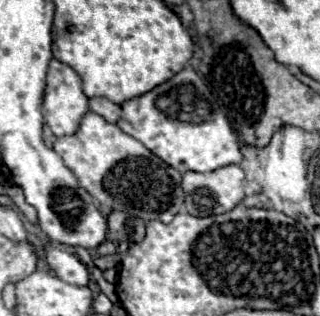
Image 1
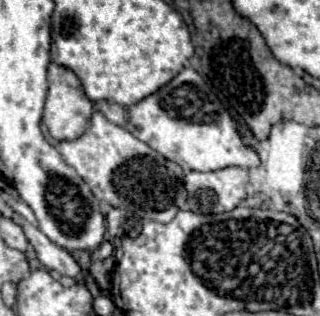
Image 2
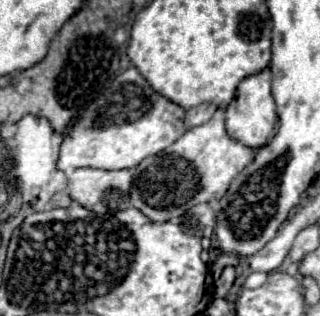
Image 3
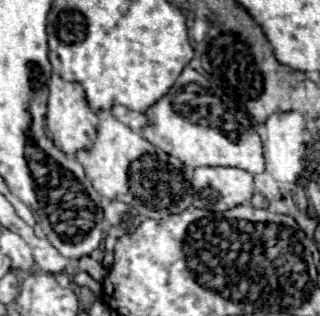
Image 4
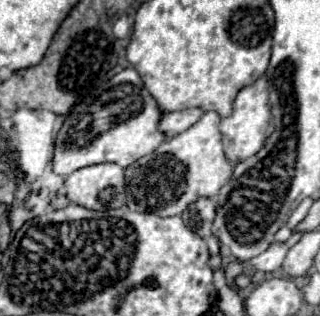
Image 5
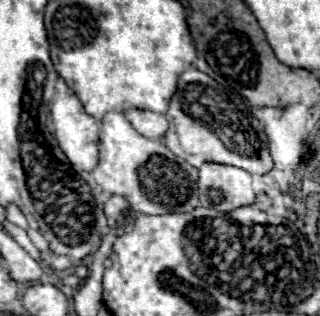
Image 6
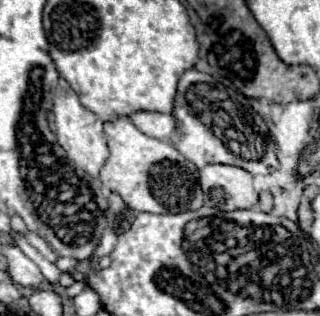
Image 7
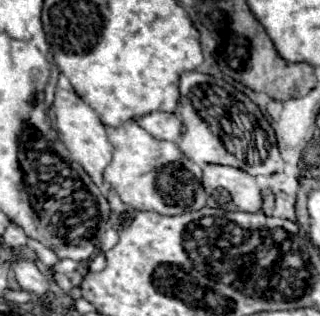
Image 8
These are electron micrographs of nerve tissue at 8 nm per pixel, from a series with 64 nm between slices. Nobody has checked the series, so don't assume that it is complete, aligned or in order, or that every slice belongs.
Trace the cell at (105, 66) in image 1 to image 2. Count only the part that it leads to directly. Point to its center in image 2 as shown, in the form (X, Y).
(125, 45)

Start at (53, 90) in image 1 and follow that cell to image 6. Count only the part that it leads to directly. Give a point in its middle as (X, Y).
(78, 134)

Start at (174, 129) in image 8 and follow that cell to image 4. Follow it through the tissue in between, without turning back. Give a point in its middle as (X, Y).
(131, 119)

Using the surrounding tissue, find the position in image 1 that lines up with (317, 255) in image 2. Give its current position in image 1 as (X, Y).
(317, 255)

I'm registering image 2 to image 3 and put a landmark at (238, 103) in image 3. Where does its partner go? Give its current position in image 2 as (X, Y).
(81, 103)

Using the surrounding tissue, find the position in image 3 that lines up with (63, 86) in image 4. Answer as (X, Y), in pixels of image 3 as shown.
(256, 86)

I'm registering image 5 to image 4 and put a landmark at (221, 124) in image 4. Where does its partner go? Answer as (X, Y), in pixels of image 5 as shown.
(98, 124)

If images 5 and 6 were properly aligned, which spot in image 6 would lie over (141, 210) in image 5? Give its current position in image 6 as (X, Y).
(178, 210)

